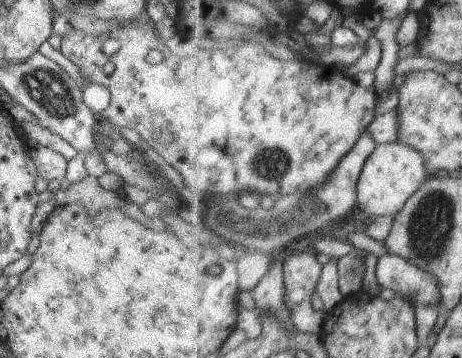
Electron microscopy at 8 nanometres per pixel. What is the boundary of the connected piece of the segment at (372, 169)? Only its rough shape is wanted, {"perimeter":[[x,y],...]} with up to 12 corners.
{"perimeter":[[377,145],[357,185],[357,209],[395,216],[427,180],[413,147]]}

